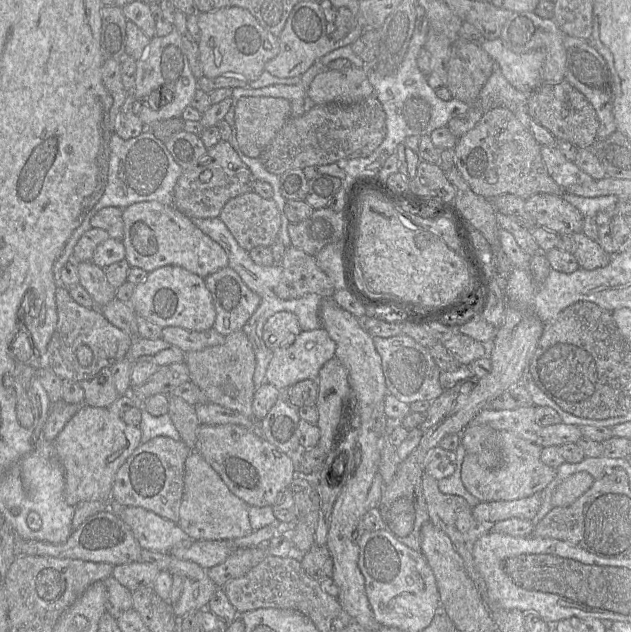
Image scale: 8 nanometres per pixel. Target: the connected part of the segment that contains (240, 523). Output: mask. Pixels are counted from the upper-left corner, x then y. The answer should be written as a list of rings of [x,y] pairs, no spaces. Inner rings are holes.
[[[196,451],[185,461],[184,489],[178,526],[194,541],[235,540],[253,532],[249,505],[233,494],[219,474]]]

